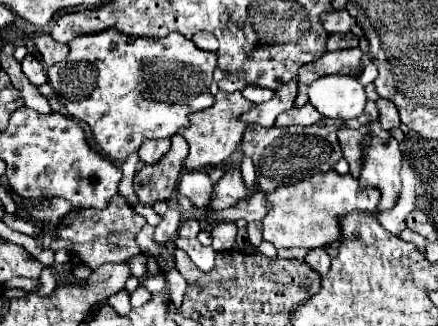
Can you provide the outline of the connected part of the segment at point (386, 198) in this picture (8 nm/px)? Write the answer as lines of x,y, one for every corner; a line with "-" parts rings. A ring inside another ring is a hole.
378,122
370,124
372,140
366,148
364,168
360,174
362,188
378,188
380,190
380,204
378,212
392,210
400,198
402,180
400,180
400,168
402,168
402,152
398,148
398,142
380,128

